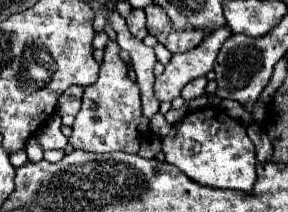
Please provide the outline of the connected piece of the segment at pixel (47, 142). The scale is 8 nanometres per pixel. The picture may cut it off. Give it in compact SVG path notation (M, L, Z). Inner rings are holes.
M60 116L48 118L48 120L42 124L42 130L36 134L36 138L38 138L38 142L40 142L40 146L42 146L44 150L52 150L52 148L64 148L64 146L66 146L64 148L64 152L65 154L69 154L74 150L74 148L68 144L66 136L60 132L60 126L62 126ZM68 146L70 146L70 150L66 152L66 148L68 148Z

